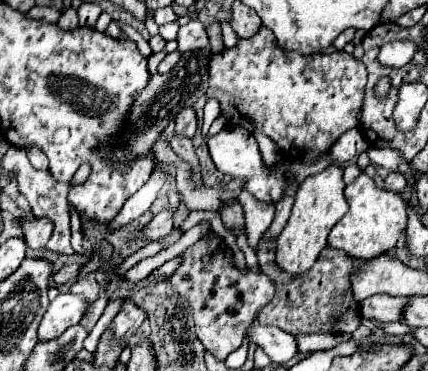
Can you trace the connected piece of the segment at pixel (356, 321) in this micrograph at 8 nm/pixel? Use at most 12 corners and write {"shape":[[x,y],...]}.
{"shape":[[262,236],[260,268],[276,296],[262,326],[290,334],[354,332],[350,256],[326,246],[306,274],[290,278]]}

